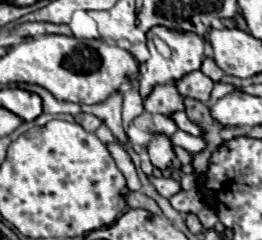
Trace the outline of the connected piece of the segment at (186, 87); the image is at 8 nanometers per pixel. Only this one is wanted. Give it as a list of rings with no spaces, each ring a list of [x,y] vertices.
[[[196,70],[196,72],[190,72],[188,76],[184,76],[184,80],[180,80],[180,84],[176,84],[176,88],[180,88],[182,96],[190,96],[190,98],[198,98],[200,102],[208,102],[214,82],[208,76],[204,76],[200,70]]]

